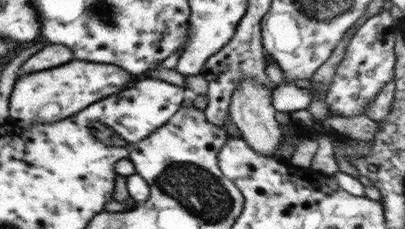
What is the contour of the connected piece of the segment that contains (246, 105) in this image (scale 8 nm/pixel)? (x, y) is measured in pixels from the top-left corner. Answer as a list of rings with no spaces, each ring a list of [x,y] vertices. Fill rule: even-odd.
[[[244,78],[233,91],[229,105],[229,115],[233,119],[232,123],[242,133],[242,139],[255,152],[268,157],[279,158],[277,151],[283,133],[278,121],[274,118],[276,109],[272,106],[271,95],[272,89],[267,85],[252,78]]]

